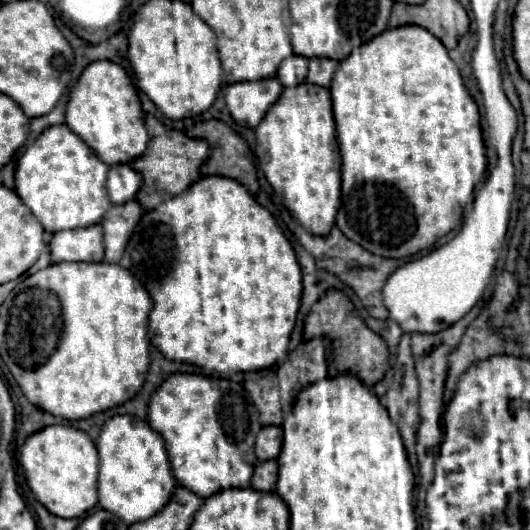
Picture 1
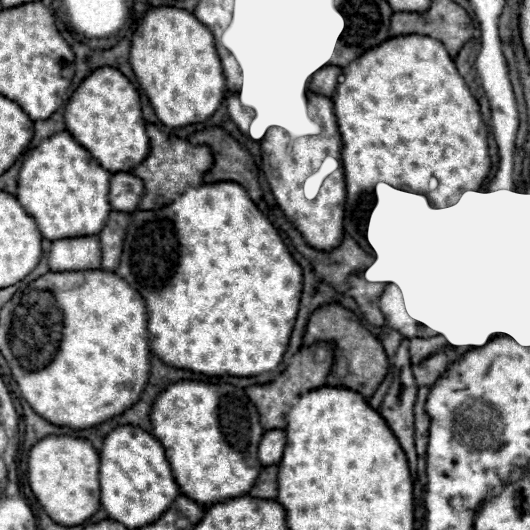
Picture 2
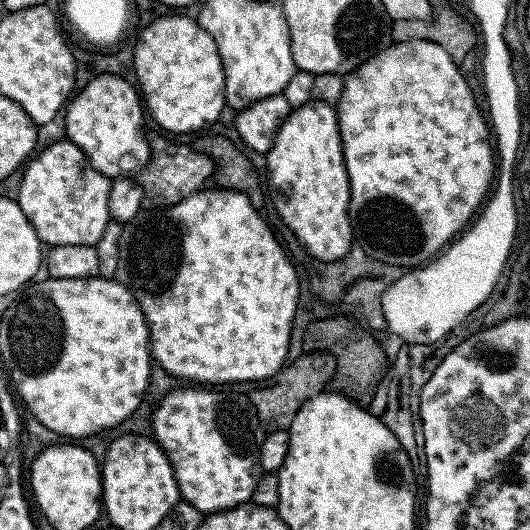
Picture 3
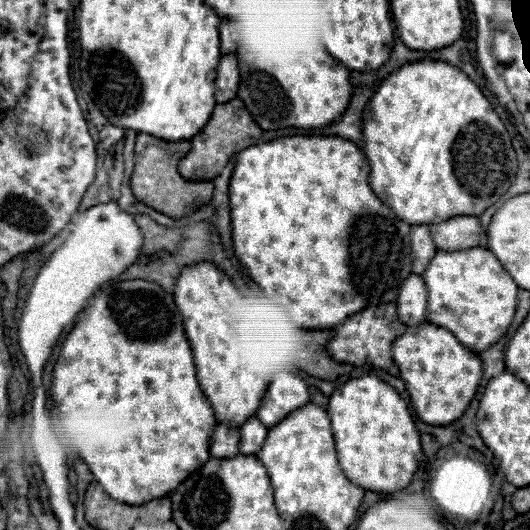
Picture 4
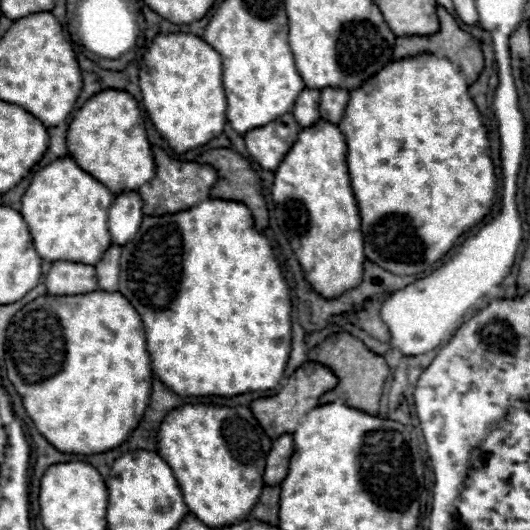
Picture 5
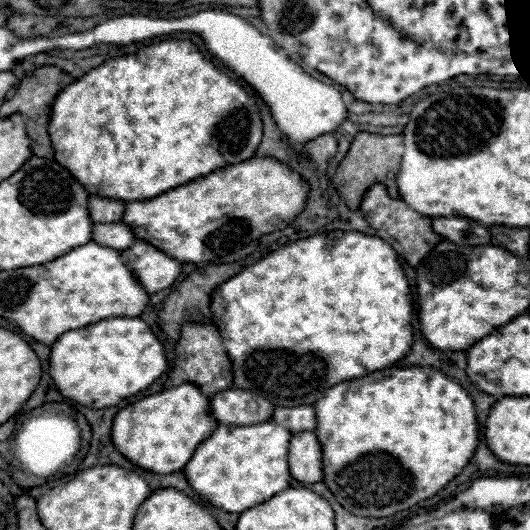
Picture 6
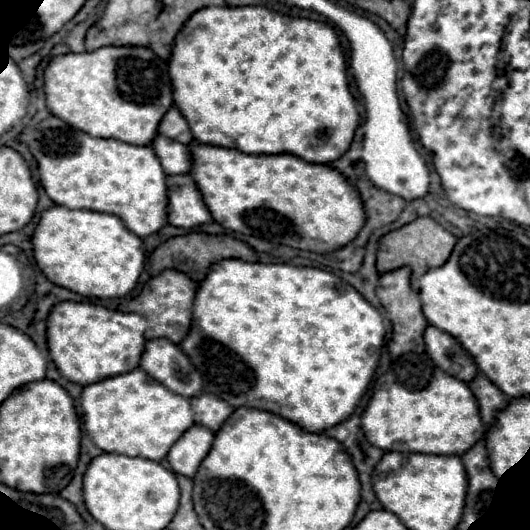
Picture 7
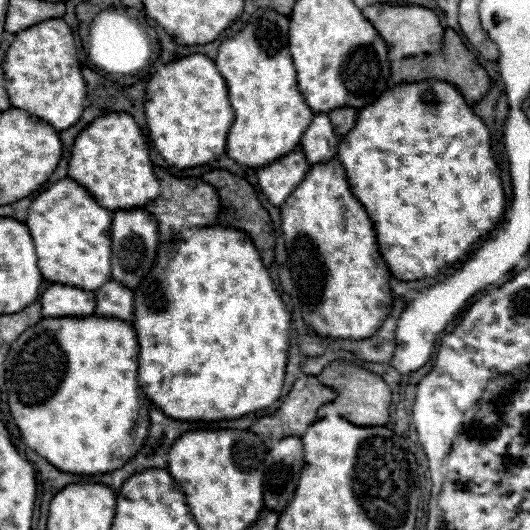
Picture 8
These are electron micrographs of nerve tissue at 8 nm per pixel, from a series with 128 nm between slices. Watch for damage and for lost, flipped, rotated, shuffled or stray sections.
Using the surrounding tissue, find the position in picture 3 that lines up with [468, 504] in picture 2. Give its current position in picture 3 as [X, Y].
[468, 504]

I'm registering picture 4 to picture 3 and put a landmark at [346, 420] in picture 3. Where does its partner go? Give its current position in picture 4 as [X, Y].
[163, 123]

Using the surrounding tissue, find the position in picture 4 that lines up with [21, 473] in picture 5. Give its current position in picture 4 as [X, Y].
[477, 24]

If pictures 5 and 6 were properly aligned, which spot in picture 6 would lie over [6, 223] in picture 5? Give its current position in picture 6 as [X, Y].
[249, 527]

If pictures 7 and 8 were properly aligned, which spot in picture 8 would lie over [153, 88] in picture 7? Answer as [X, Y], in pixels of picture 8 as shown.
[361, 79]

